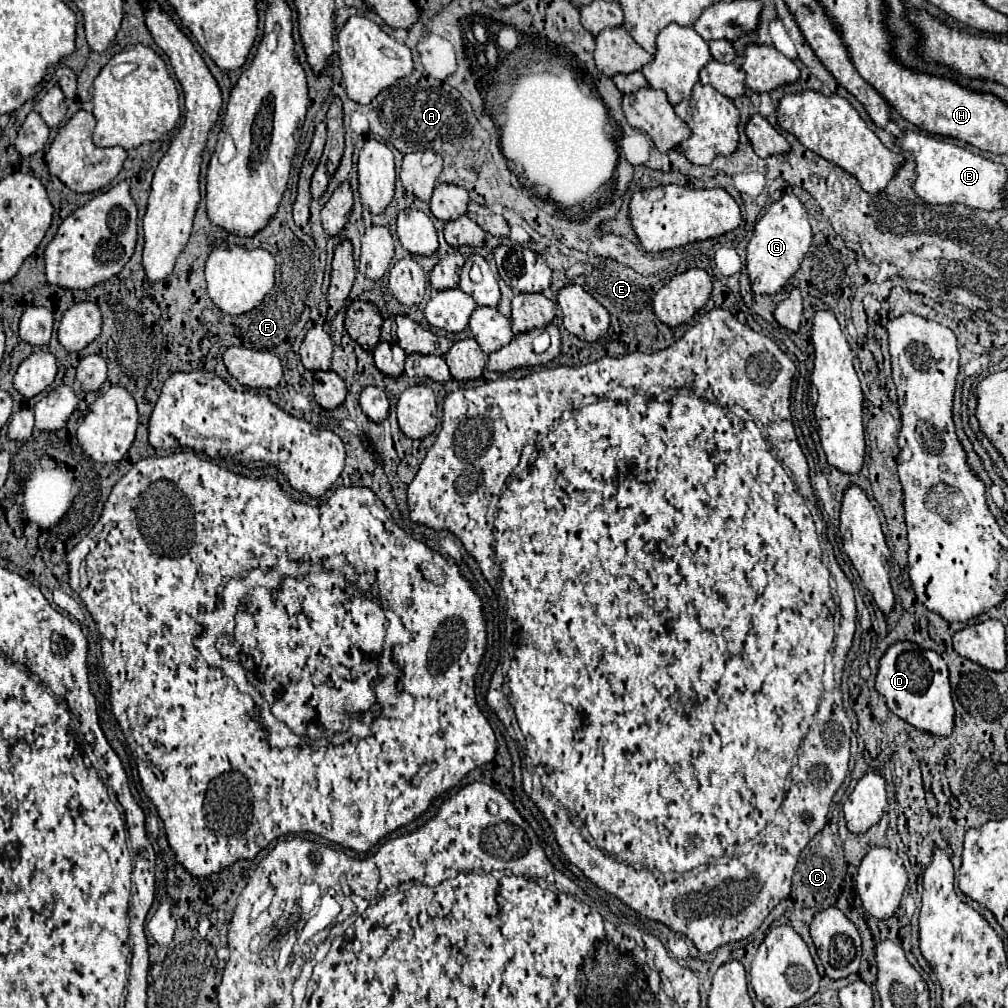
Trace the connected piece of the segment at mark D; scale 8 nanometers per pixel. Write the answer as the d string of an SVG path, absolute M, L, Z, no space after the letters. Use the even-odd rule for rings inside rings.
M894 642L880 658L876 674L876 690L884 696L886 706L918 730L948 736L954 728L954 706L950 696L946 662L934 652L914 642Z

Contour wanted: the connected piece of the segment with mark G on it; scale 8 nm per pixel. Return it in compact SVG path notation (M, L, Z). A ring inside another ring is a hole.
M784 194L776 200L768 212L756 222L754 234L746 248L746 270L750 276L752 290L758 294L776 294L786 280L798 270L804 254L810 248L812 232L808 212L794 194Z

